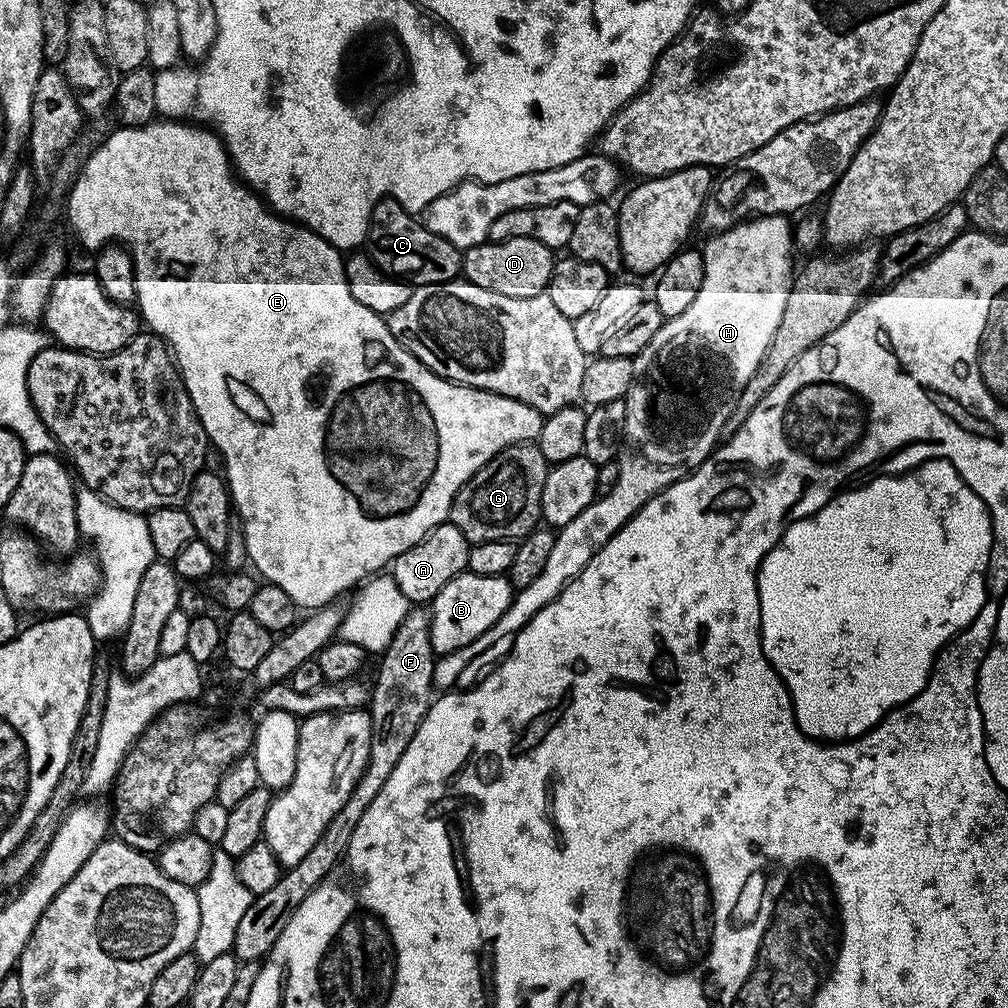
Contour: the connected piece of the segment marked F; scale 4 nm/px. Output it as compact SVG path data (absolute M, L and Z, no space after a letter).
M409 607L406 618L394 630L394 638L390 638L390 646L379 657L380 669L376 672L376 685L373 683L370 688L370 699L366 705L368 717L372 719L372 737L370 738L370 754L358 782L350 798L346 800L346 806L342 808L330 820L326 830L310 846L306 858L298 862L287 870L281 871L278 882L266 890L266 894L255 897L253 904L242 917L242 922L238 925L237 933L231 951L237 960L245 962L248 960L263 961L264 957L271 952L274 942L278 942L278 934L286 930L286 922L306 902L310 893L323 882L334 870L343 858L350 846L350 838L354 838L354 830L358 826L358 821L362 814L378 798L382 786L386 786L386 781L390 779L390 774L394 774L394 766L398 766L398 761L402 759L402 754L406 754L406 746L414 742L414 734L418 734L418 726L428 716L428 707L434 699L434 666L438 659L438 654L432 645L430 638L430 622L432 613L427 607Z

